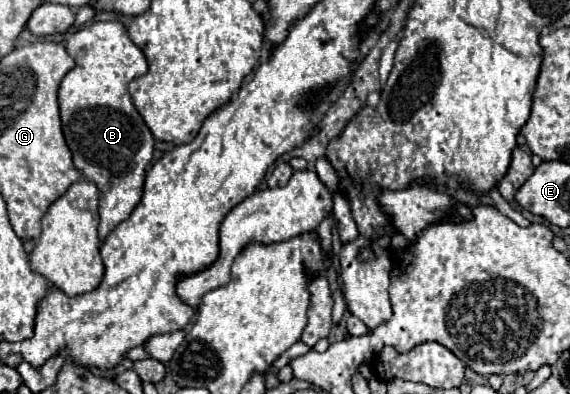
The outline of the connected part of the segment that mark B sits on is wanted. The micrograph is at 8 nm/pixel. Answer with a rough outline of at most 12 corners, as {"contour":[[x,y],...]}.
{"contour":[[121,22],[75,32],[59,108],[99,238],[141,202],[155,138]]}

